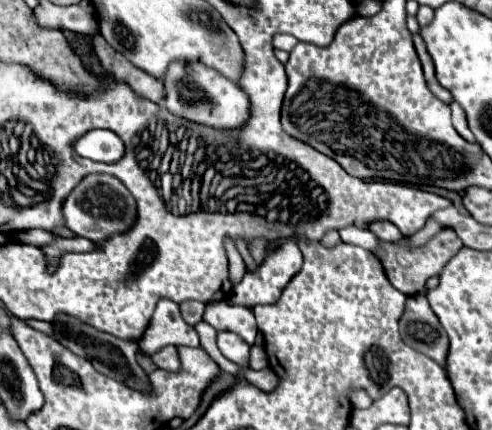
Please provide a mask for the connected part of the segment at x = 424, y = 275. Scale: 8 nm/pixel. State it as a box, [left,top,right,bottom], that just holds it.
[377,229,463,295]

